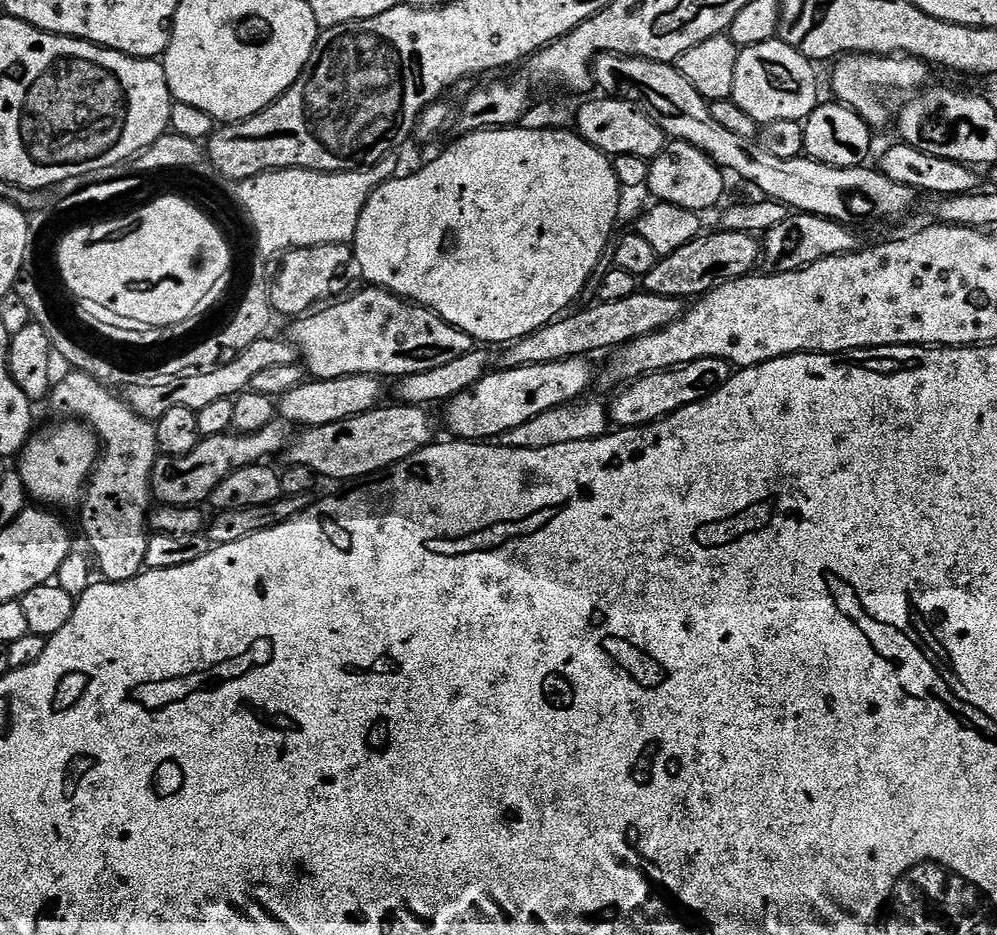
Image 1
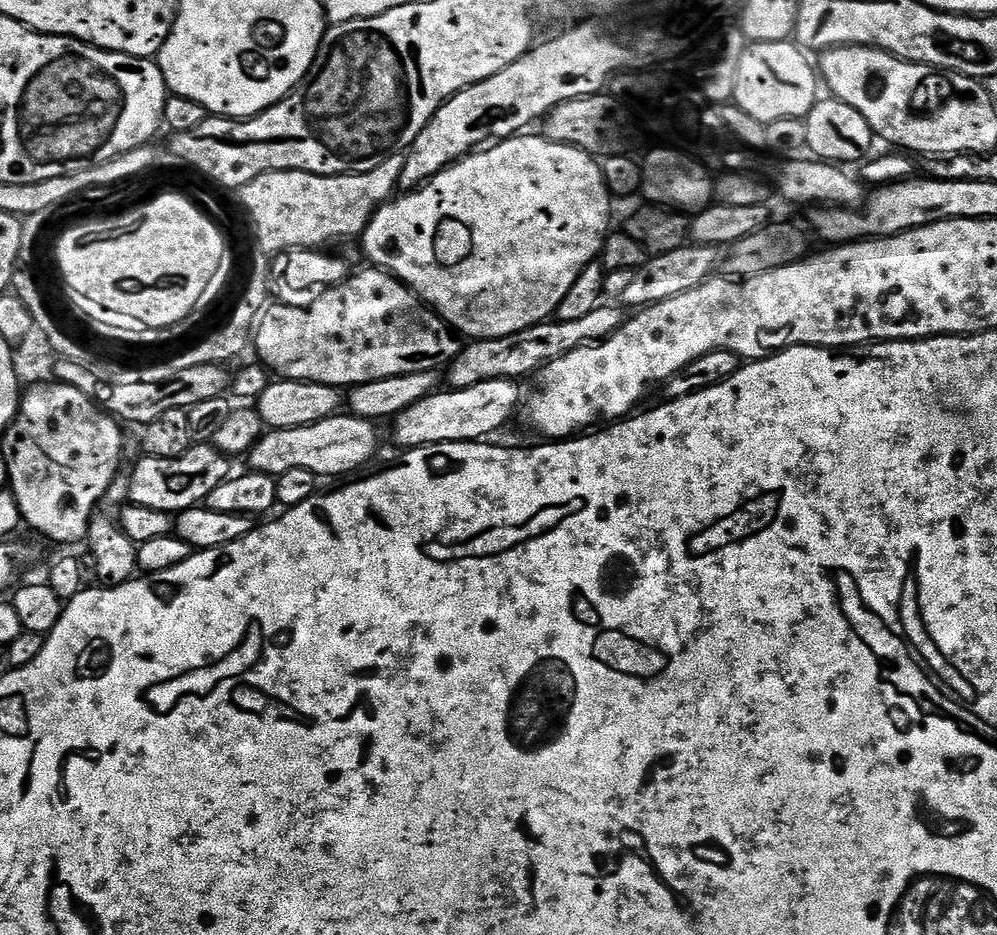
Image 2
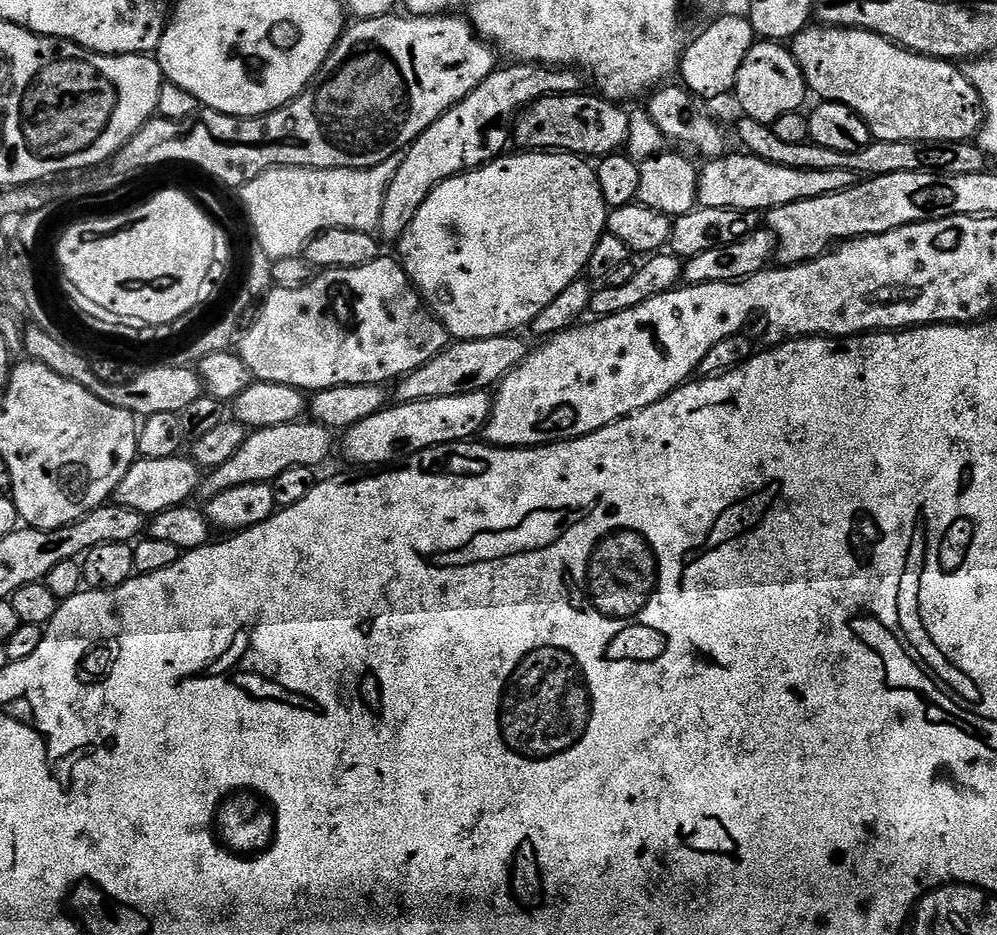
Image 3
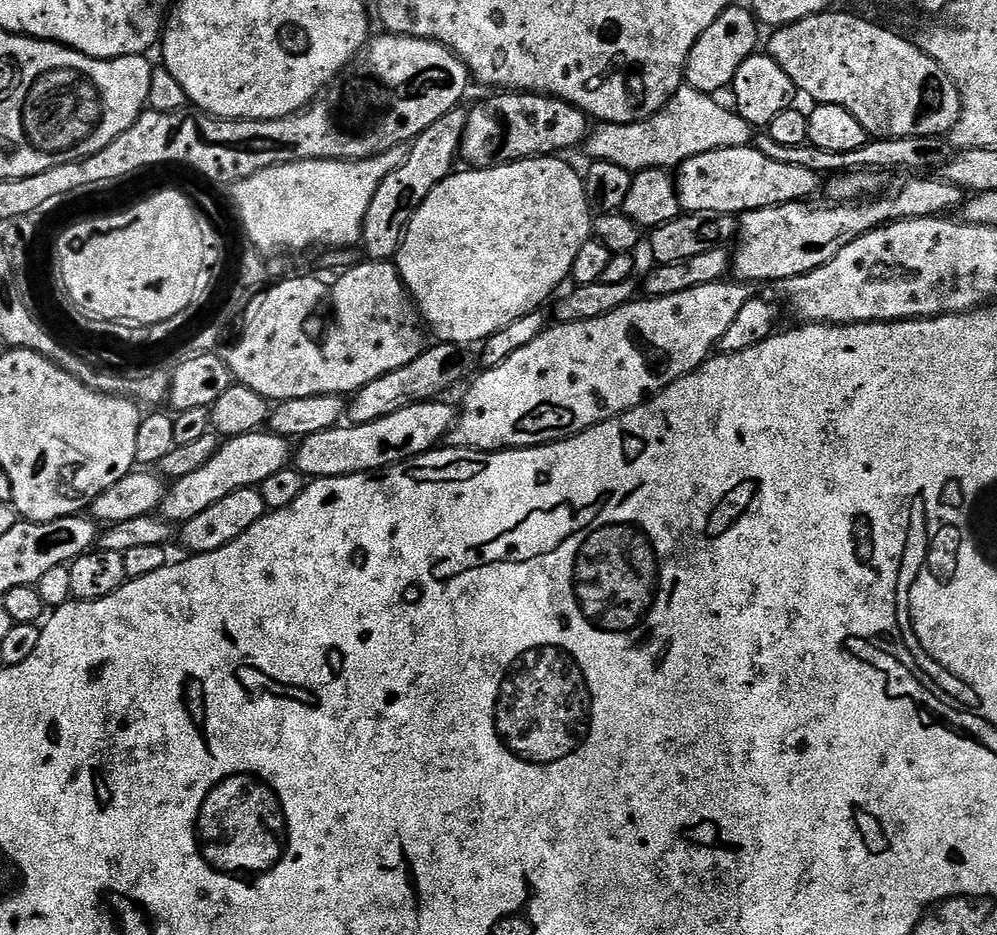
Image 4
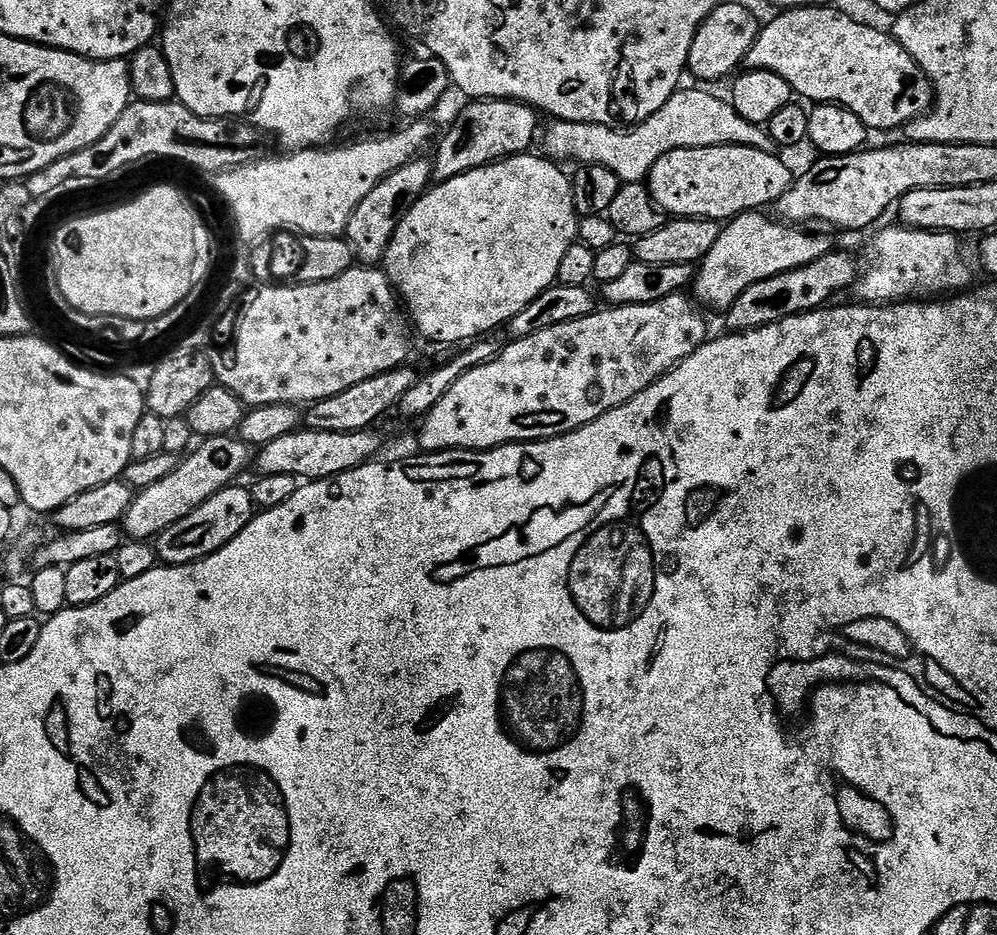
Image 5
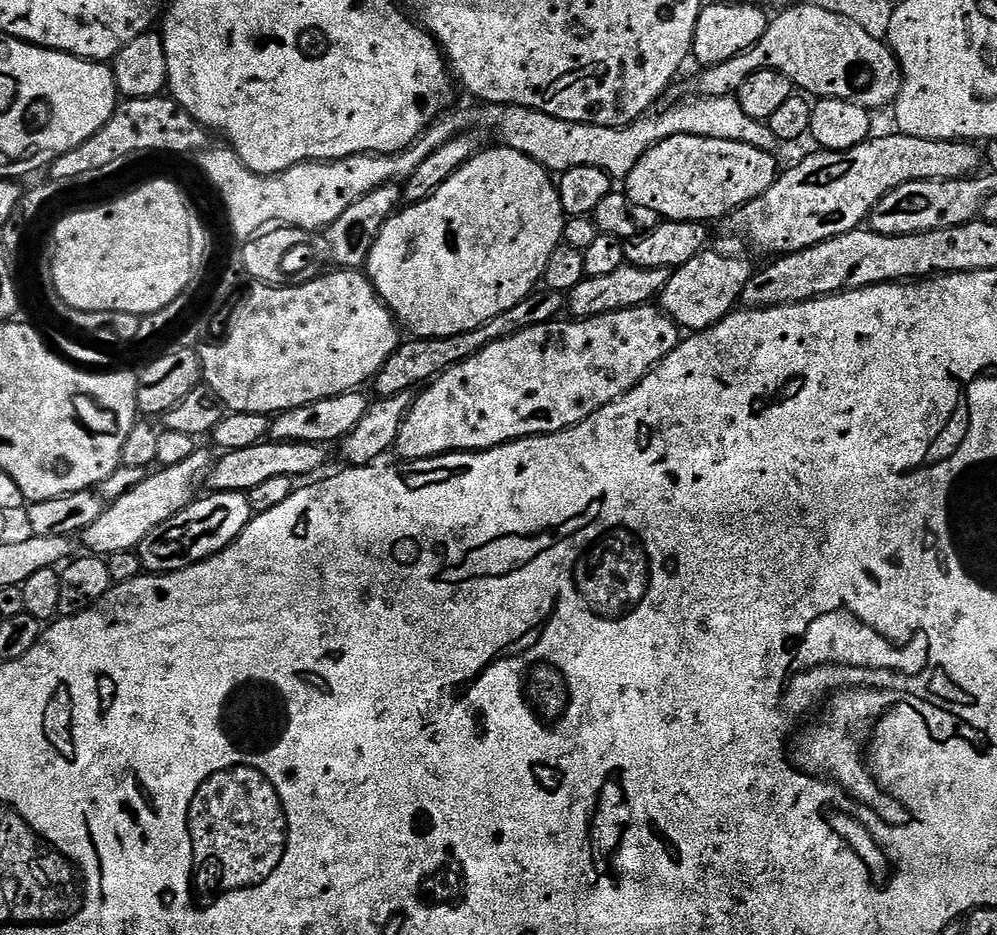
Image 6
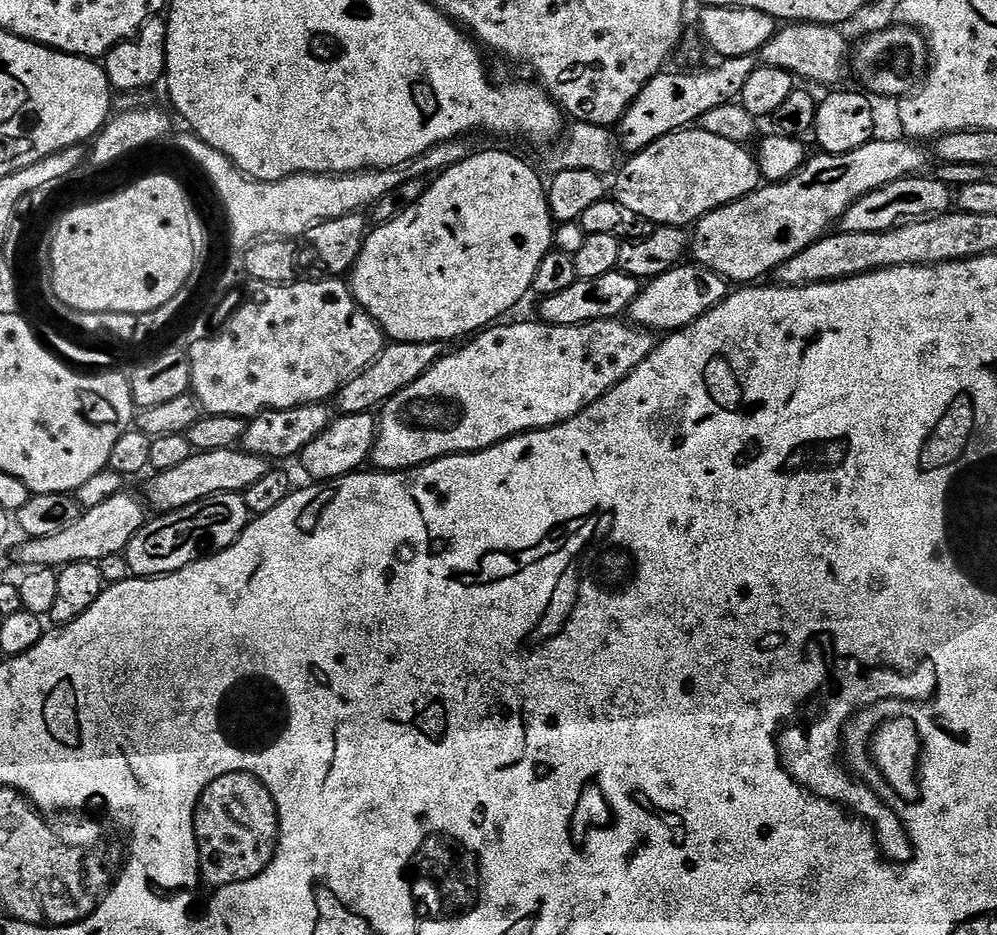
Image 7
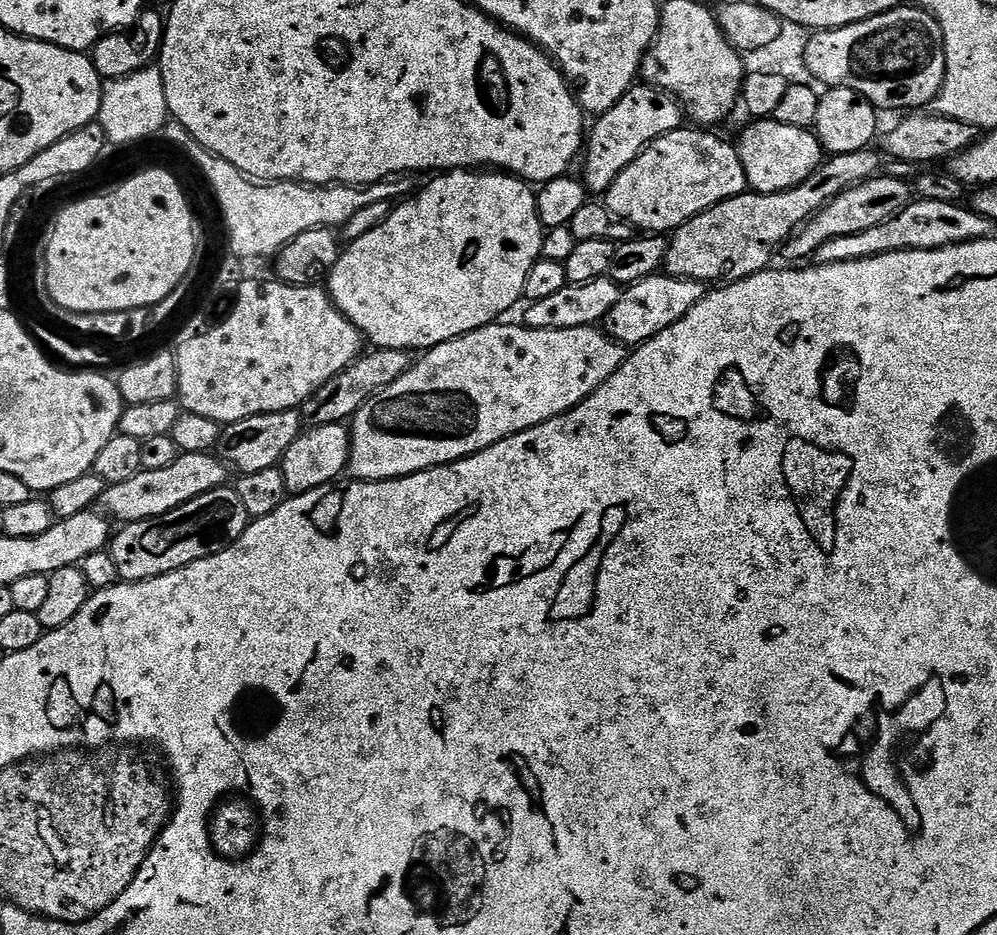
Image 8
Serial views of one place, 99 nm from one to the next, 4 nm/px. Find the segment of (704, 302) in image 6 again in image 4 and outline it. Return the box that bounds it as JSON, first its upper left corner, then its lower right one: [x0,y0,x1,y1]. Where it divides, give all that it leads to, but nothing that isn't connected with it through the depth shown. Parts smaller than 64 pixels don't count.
[731,178,966,286]

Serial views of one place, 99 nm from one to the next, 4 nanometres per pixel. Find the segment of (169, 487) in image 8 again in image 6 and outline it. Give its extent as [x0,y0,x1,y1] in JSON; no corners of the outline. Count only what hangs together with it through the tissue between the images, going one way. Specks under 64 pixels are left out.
[206,438,329,494]

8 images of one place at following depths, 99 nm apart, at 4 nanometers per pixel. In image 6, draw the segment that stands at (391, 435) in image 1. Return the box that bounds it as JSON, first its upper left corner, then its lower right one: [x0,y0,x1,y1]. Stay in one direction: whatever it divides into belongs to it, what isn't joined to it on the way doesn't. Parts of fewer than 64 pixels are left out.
[82,450,214,558]

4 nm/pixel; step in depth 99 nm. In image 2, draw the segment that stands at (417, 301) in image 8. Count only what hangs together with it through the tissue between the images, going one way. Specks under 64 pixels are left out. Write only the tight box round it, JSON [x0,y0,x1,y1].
[362,134,614,340]

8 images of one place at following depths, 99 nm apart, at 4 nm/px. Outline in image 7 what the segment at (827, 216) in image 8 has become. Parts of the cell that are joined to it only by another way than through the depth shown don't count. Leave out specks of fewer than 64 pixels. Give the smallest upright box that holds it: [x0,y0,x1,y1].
[839,174,954,234]

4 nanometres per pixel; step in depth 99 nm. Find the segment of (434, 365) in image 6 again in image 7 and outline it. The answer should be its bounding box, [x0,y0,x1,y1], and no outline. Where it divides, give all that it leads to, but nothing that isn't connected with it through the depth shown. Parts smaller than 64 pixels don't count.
[334,340,446,416]

